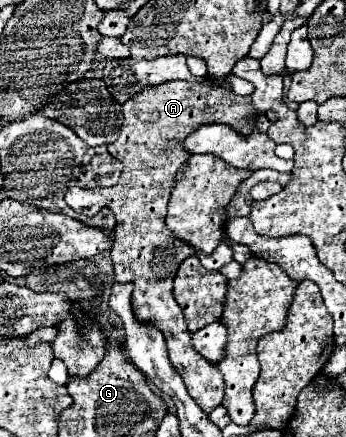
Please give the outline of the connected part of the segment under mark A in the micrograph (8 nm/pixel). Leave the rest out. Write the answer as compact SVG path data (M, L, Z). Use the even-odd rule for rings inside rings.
M203 77L199 83L167 81L165 85L143 89L123 103L125 121L119 139L113 145L107 145L109 153L123 161L117 185L107 189L71 187L65 193L67 205L77 213L93 217L104 207L115 213L117 227L111 247L115 281L131 281L135 285L133 311L137 313L137 319L157 325L157 329L165 335L173 367L183 377L189 395L205 413L211 413L223 401L225 383L221 371L193 349L187 321L181 307L173 299L175 273L183 259L193 255L195 249L179 237L173 237L167 229L167 201L173 181L177 181L177 171L183 169L185 161L191 157L191 153L185 153L183 147L185 137L207 123L225 123L247 135L251 133L251 127L245 119L253 113L257 113L257 109L253 107L251 97L241 97L223 85L215 85L213 77Z

